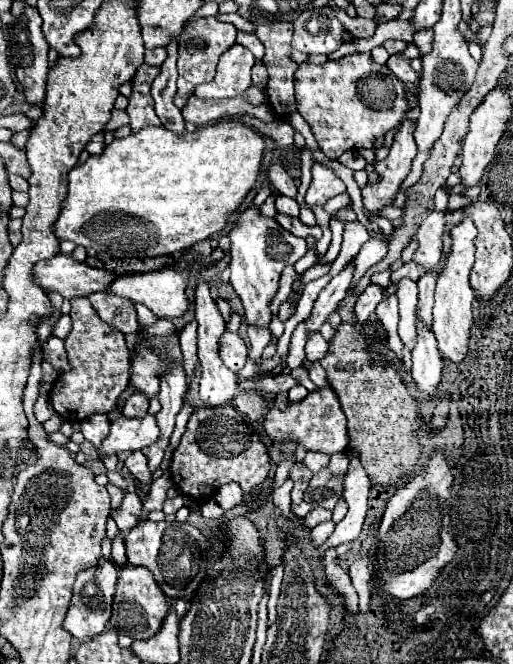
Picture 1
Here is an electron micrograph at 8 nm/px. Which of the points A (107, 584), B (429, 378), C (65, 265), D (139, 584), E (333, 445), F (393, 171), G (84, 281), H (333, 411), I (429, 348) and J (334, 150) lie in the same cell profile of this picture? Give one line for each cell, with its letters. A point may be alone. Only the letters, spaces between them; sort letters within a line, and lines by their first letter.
A
B I
C G
D
E H
F
J

